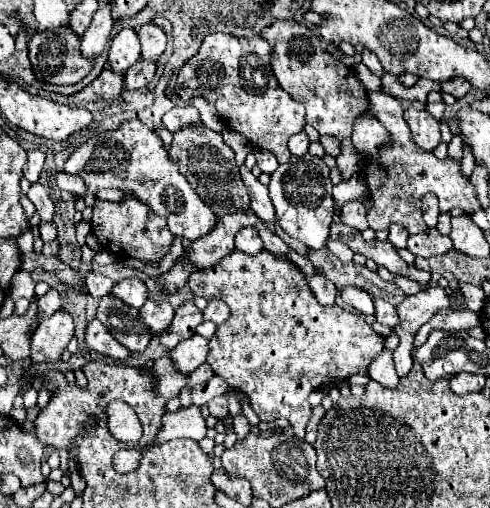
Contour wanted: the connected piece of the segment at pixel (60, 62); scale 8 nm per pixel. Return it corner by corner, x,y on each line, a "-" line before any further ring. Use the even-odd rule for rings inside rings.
69,26
35,32
29,40
29,60
37,80
51,82
51,84
77,84
89,74
89,70
95,64
95,58
85,58
81,54
81,36
73,34

